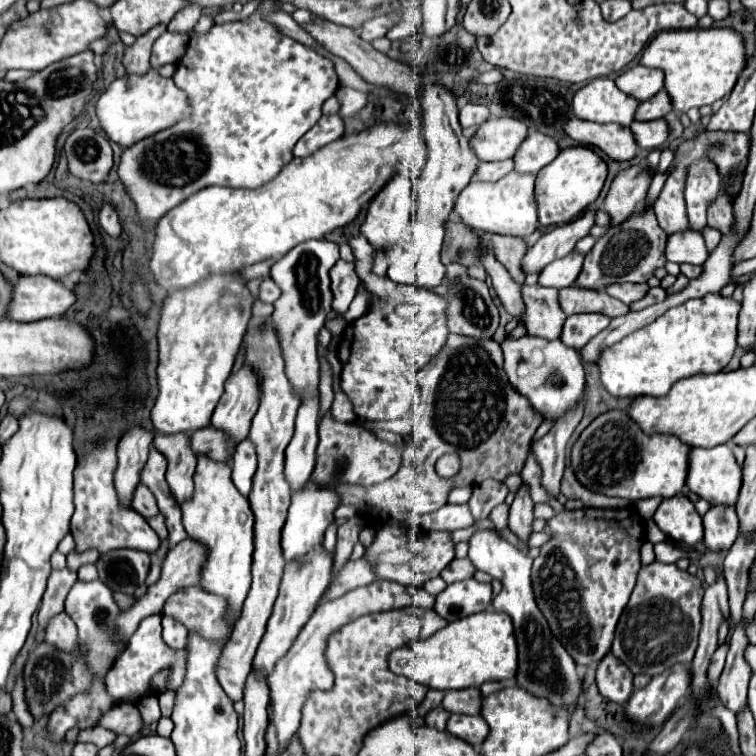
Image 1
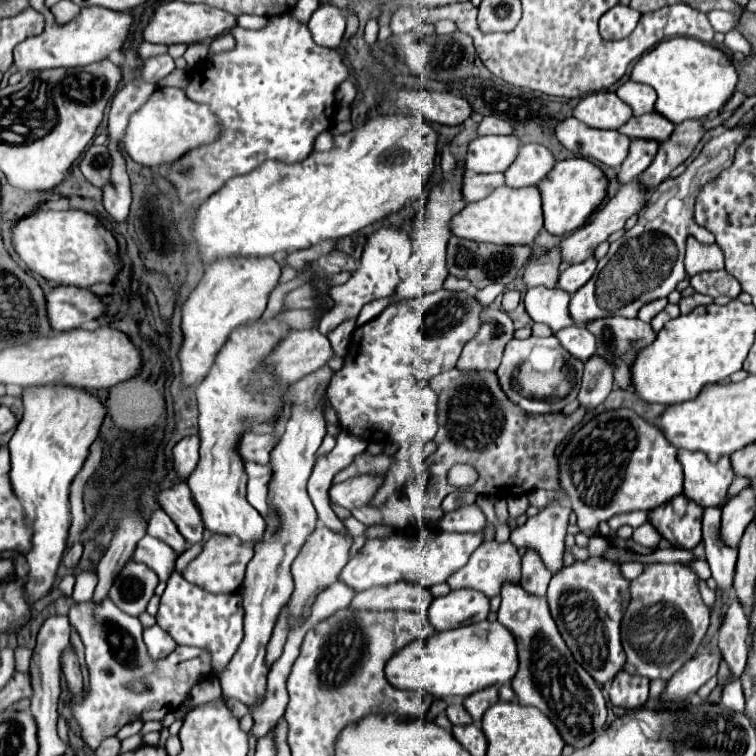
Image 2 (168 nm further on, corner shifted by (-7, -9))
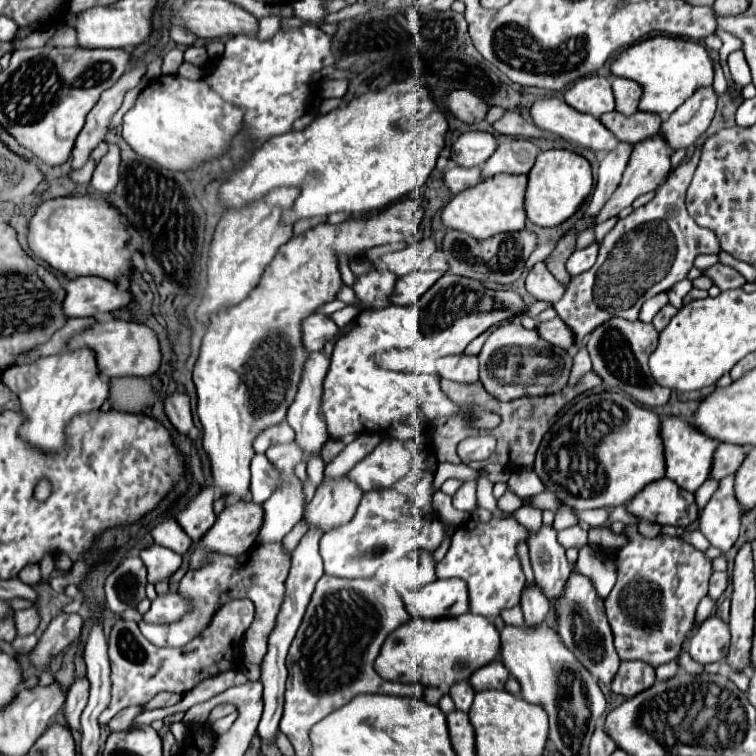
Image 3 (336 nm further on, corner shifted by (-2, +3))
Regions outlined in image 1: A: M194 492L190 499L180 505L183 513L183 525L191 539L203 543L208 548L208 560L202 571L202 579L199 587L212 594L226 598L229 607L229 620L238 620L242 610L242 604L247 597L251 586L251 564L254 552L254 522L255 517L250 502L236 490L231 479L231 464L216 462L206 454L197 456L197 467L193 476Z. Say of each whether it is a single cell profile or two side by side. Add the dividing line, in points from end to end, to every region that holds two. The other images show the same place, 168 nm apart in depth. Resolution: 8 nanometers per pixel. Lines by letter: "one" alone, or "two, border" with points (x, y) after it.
A: one

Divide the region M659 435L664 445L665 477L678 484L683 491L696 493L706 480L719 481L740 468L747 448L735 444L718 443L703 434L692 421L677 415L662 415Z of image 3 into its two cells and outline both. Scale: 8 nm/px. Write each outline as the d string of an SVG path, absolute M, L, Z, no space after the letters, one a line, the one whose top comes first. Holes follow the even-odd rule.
M677 415L661 416L659 435L664 445L665 477L678 484L683 491L696 493L698 488L709 480L718 441L703 434L692 421Z
M719 443L714 451L713 467L710 470L709 479L722 480L729 474L735 474L740 468L747 448L735 444Z

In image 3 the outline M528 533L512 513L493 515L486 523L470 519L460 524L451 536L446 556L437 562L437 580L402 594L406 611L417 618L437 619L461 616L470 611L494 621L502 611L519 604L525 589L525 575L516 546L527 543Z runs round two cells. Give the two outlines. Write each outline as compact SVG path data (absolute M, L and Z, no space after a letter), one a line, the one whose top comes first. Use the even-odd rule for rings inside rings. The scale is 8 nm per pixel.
M512 513L493 515L486 523L470 519L455 528L450 549L443 560L437 562L436 579L464 580L468 587L469 611L494 621L502 611L519 604L525 589L525 575L516 546L527 543L528 533Z
M460 578L437 579L426 584L419 590L408 590L402 594L403 605L406 611L417 618L445 618L461 616L469 611L468 587Z

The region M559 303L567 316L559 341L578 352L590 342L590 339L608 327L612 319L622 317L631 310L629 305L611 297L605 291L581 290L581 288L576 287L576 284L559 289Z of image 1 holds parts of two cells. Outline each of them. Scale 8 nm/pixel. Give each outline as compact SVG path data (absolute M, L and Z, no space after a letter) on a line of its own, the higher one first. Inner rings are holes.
M576 284L559 289L559 303L566 316L583 313L596 313L611 320L630 312L630 306L611 297L605 291L581 290Z
M596 313L567 316L559 341L580 352L580 349L584 348L590 339L608 327L610 321L609 317Z

